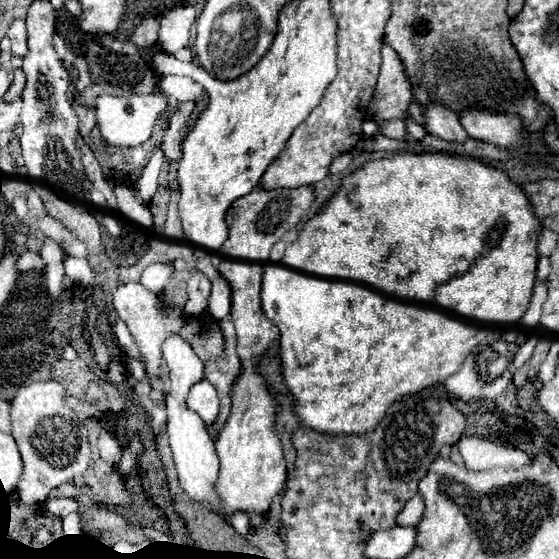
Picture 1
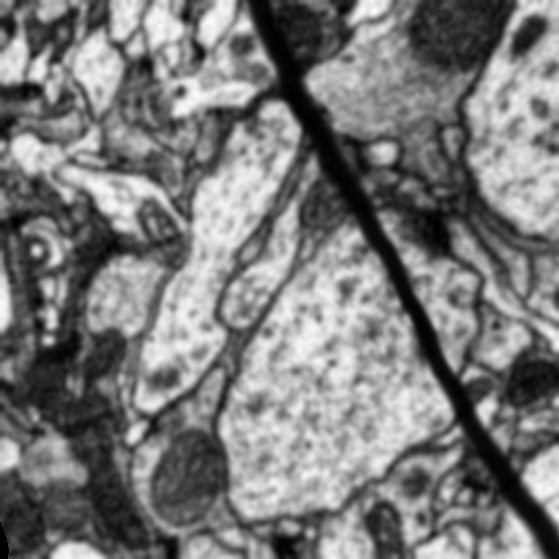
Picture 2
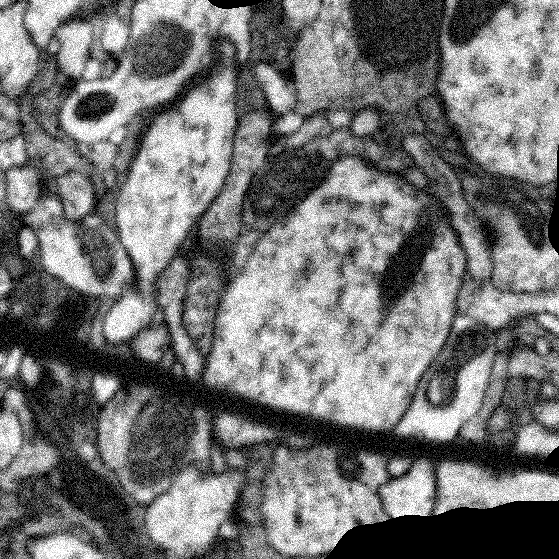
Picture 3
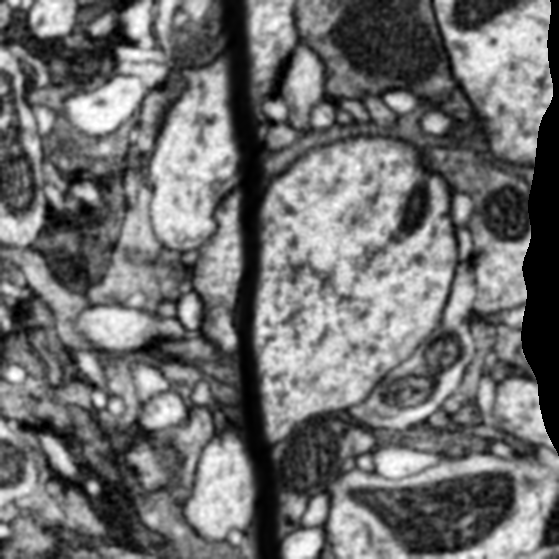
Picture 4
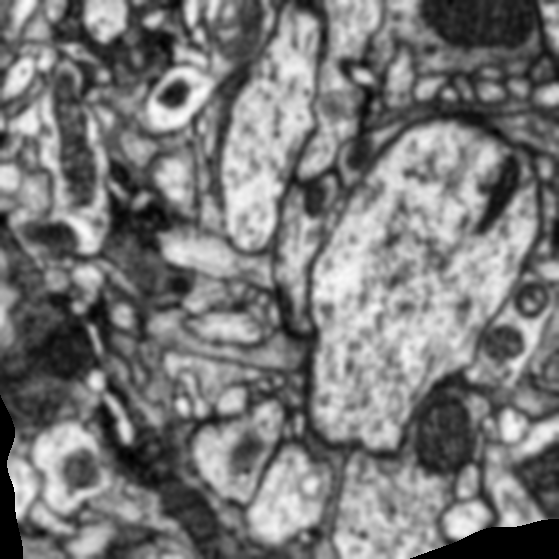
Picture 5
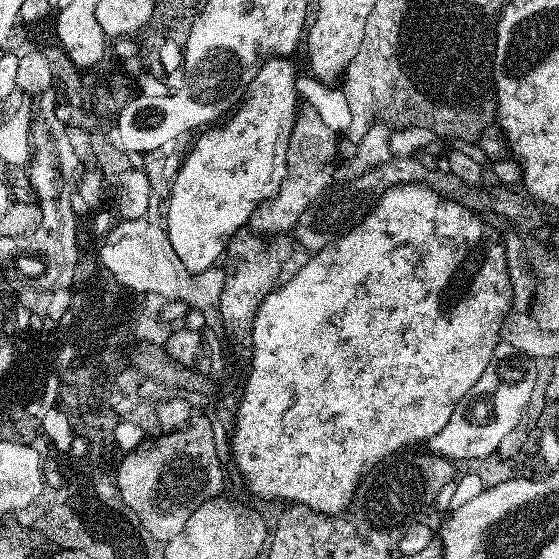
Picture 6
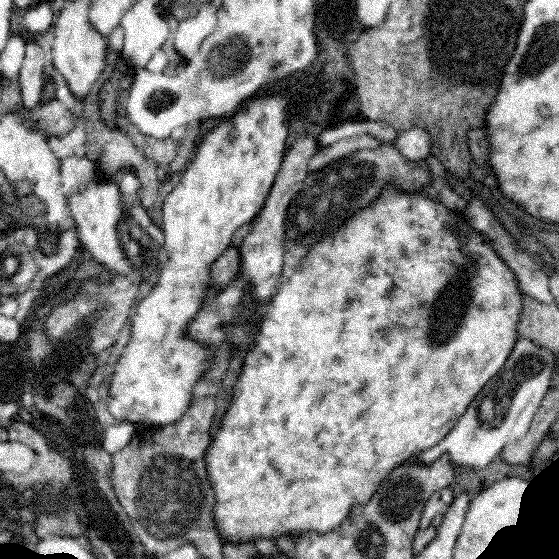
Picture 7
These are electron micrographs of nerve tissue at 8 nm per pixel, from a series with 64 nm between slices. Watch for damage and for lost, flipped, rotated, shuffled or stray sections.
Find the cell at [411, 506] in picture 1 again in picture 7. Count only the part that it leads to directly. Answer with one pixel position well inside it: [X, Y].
[422, 538]

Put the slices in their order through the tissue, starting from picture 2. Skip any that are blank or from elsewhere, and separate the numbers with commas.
2, 7, 3, 6, 5, 4, 1

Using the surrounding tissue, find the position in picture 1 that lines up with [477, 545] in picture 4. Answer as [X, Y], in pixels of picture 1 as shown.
[525, 548]

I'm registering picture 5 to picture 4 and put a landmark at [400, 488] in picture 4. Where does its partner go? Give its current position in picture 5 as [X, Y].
[525, 458]

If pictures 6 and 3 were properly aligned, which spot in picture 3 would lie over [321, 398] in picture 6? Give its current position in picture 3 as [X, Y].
[279, 397]

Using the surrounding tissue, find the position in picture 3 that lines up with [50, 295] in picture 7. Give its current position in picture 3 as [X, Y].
[17, 304]

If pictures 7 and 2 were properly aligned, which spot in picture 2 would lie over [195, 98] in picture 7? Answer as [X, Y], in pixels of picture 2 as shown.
[210, 90]

